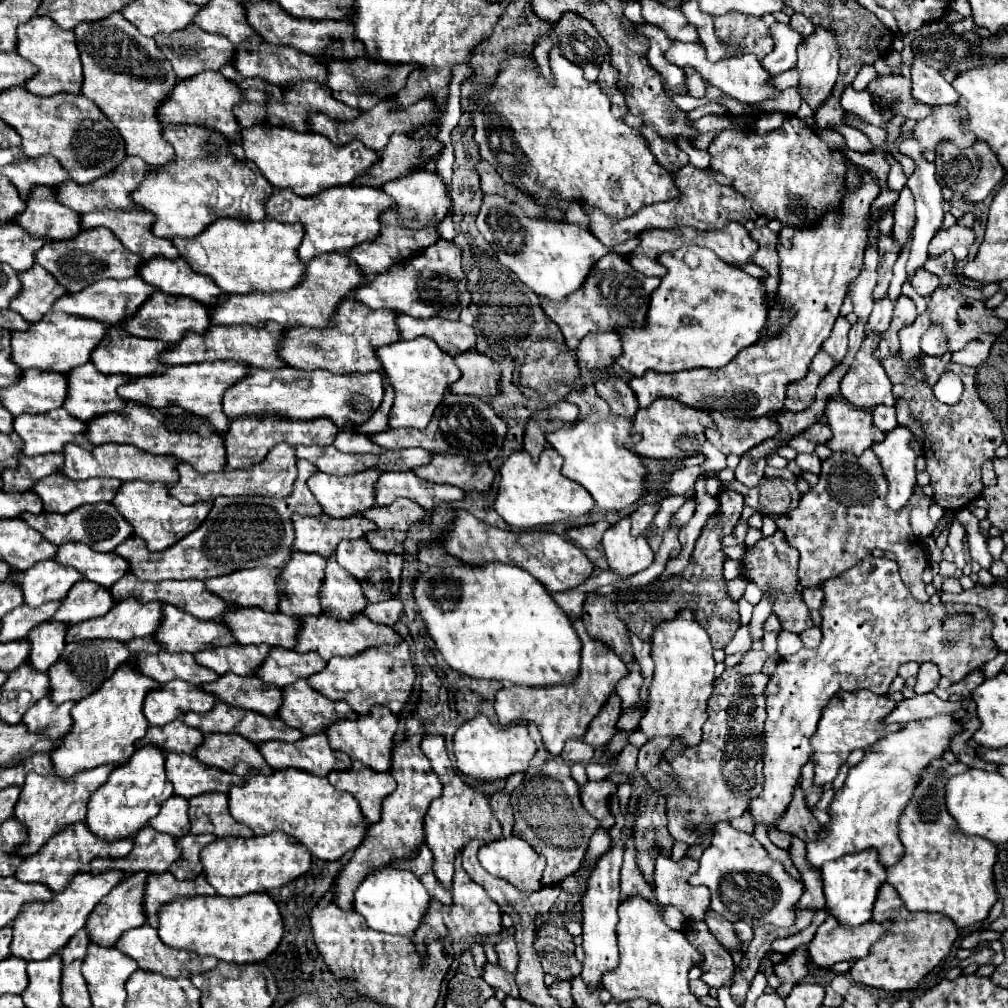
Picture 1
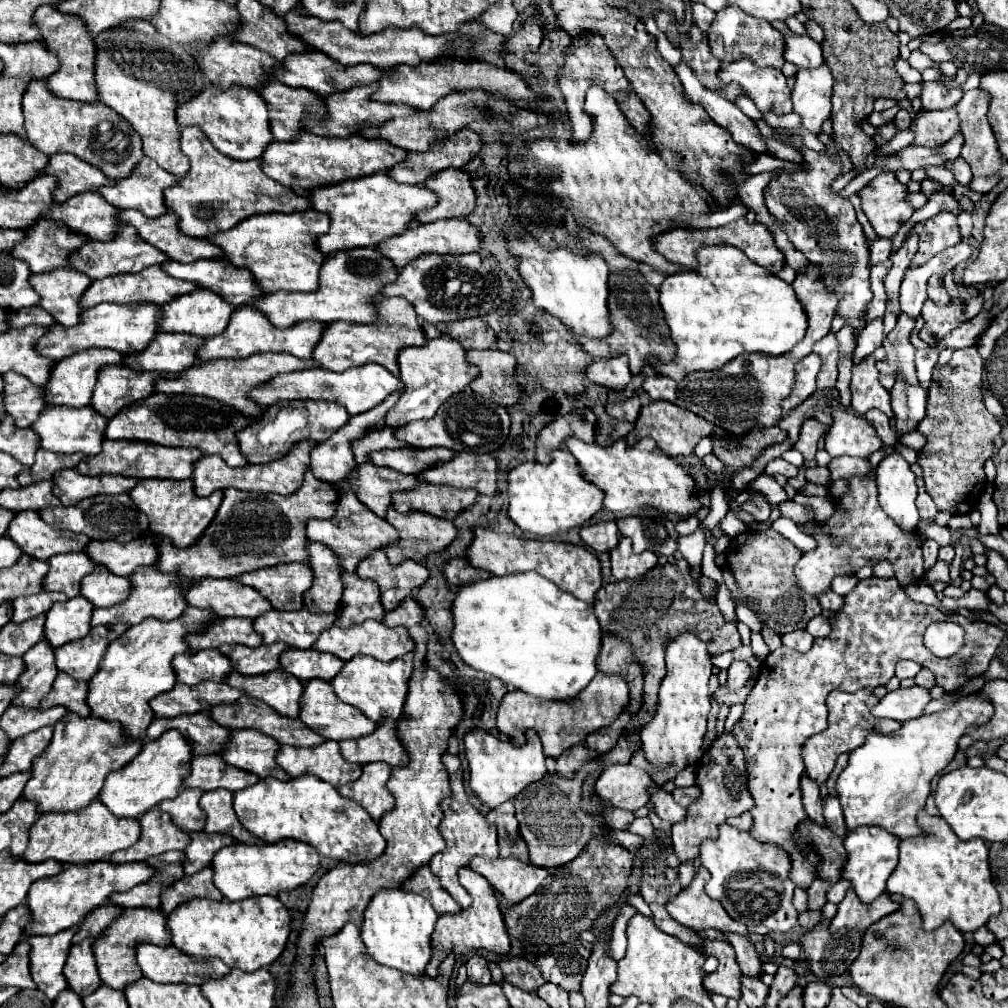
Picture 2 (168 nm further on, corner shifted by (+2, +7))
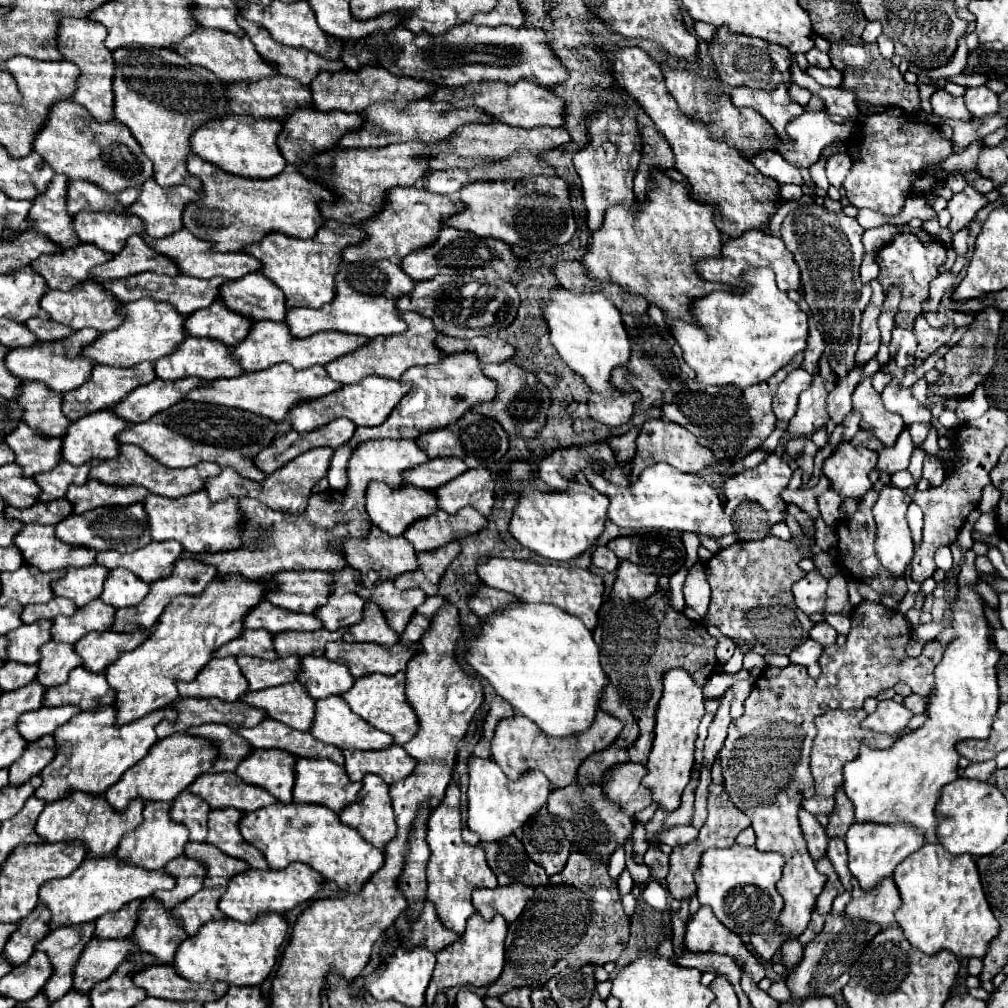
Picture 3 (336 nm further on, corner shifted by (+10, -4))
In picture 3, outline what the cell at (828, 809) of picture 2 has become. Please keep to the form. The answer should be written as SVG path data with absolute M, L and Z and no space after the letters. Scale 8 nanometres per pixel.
M832 838L832 840L828 842L828 852L826 852L826 856L830 858L830 862L832 862L836 874L840 876L844 888L846 888L846 890L852 890L852 884L850 884L852 874L850 874L850 870L848 870L848 854L846 854L846 844L844 844L844 840Z

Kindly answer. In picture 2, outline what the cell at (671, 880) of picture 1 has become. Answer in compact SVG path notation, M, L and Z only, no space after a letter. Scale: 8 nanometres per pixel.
M700 867L694 873L692 883L678 895L668 899L666 911L672 915L674 921L690 929L716 929L716 931L732 931L748 935L748 929L742 923L730 919L720 901L706 895L704 885L708 883L708 879L710 873L704 867Z

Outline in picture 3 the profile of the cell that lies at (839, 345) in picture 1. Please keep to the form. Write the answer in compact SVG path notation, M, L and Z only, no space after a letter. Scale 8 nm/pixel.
M816 376L810 384L810 388L806 388L800 394L800 402L798 402L798 412L794 414L794 418L788 422L788 430L796 436L810 436L814 434L818 428L826 426L828 422L828 414L826 414L826 388L822 384L822 378Z

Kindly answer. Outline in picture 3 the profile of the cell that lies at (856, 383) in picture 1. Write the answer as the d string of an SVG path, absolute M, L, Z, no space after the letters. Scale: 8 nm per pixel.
M866 378L856 386L852 400L854 400L854 410L862 414L860 426L864 430L872 430L874 438L878 438L884 446L894 446L906 424L898 414L892 414L882 406L882 398L872 388L870 378Z

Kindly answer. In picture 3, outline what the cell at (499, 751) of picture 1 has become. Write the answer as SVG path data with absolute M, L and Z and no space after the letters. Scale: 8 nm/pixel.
M470 758L470 788L468 788L468 828L480 836L482 842L500 842L502 838L508 838L510 834L520 832L546 804L550 794L550 782L542 772L526 772L520 780L512 782L506 778L506 774L500 770L500 766L488 758Z

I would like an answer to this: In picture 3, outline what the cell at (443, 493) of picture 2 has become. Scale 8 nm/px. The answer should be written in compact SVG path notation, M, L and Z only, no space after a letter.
M470 506L458 510L456 516L438 510L434 518L426 518L406 530L406 540L410 540L416 552L432 552L446 546L452 540L466 538L470 534L478 534L486 528L486 516L478 514Z

